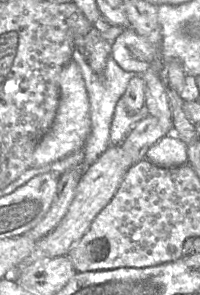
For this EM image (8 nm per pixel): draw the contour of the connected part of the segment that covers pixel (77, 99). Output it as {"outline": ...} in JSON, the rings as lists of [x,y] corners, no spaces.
{"outline":[[[71,59],[59,76],[60,98],[54,122],[35,148],[32,167],[41,167],[84,149],[91,130],[90,105],[78,65]]]}

